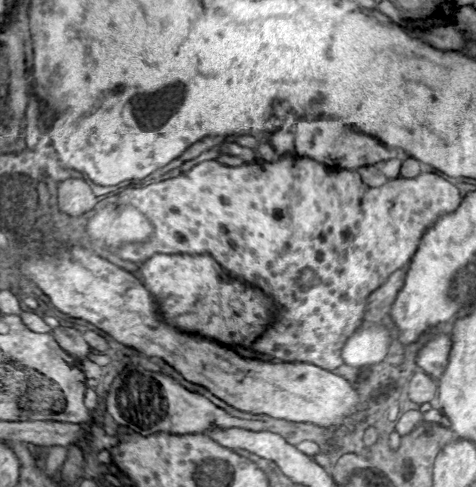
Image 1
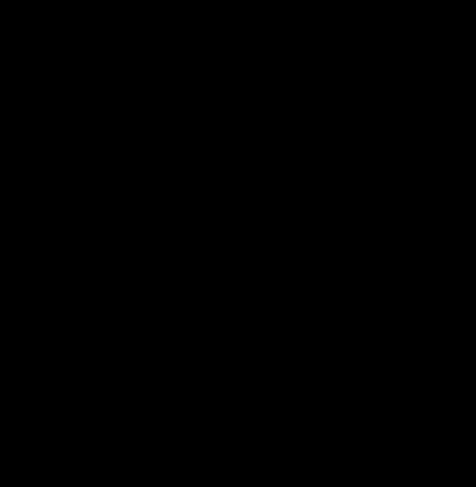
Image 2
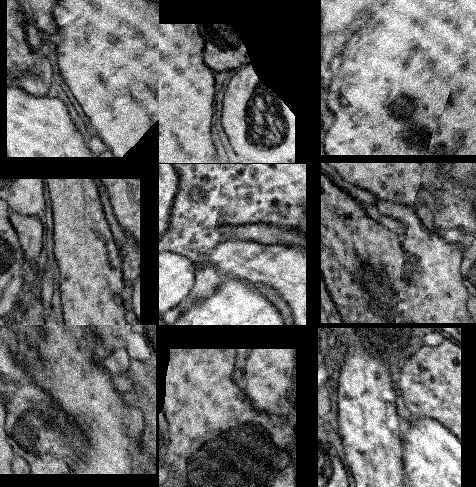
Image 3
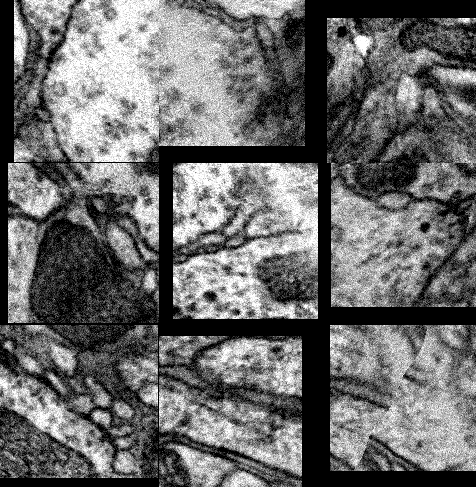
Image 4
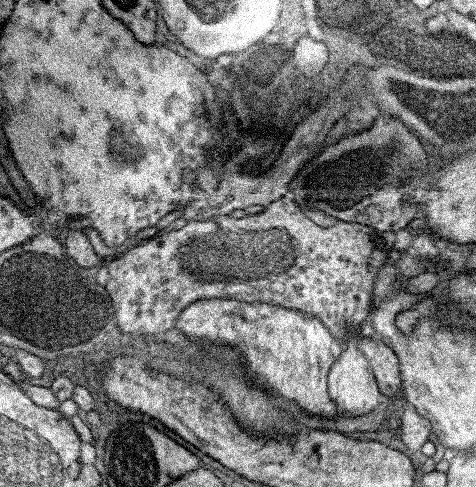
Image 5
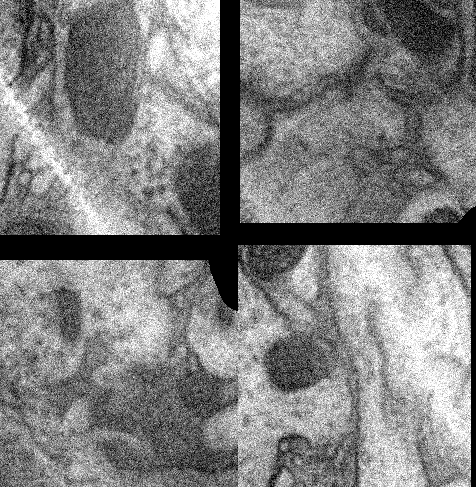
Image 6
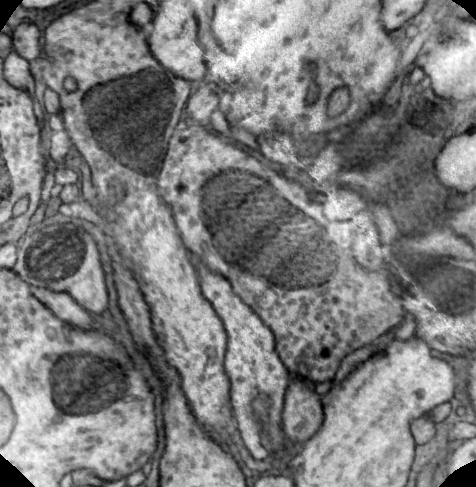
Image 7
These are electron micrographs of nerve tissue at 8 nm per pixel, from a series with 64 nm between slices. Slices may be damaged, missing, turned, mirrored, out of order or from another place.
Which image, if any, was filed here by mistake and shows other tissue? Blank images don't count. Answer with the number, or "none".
none

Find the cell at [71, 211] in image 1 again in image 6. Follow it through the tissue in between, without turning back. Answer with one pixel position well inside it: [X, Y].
[158, 48]

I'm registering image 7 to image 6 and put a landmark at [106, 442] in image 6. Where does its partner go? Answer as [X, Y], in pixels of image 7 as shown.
[354, 181]

